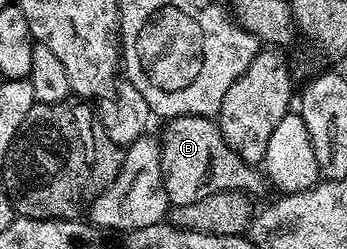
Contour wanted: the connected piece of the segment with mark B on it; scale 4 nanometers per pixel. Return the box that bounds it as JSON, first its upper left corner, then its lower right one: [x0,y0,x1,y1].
[160,114,263,206]

